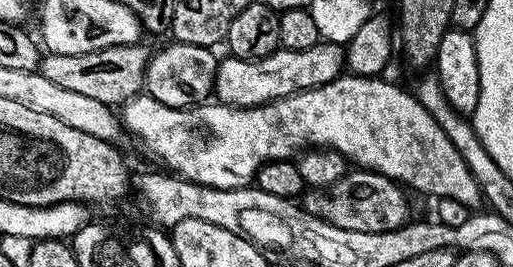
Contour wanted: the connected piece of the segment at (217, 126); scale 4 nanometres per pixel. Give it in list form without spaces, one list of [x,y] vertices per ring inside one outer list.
[[[340,74],[336,80],[320,88],[310,88],[280,100],[258,104],[256,108],[230,108],[228,104],[218,102],[199,102],[189,108],[170,108],[165,106],[165,102],[157,102],[157,98],[140,94],[122,105],[121,124],[139,139],[140,146],[153,159],[163,160],[164,169],[205,187],[221,190],[246,188],[254,181],[261,165],[268,160],[290,160],[300,150],[314,146],[316,149],[337,151],[352,165],[369,172],[379,172],[396,184],[408,189],[416,188],[430,198],[457,198],[457,202],[466,208],[478,209],[481,204],[479,187],[465,166],[465,158],[457,154],[457,146],[449,142],[445,130],[437,126],[433,114],[421,106],[414,94],[385,79]]]

